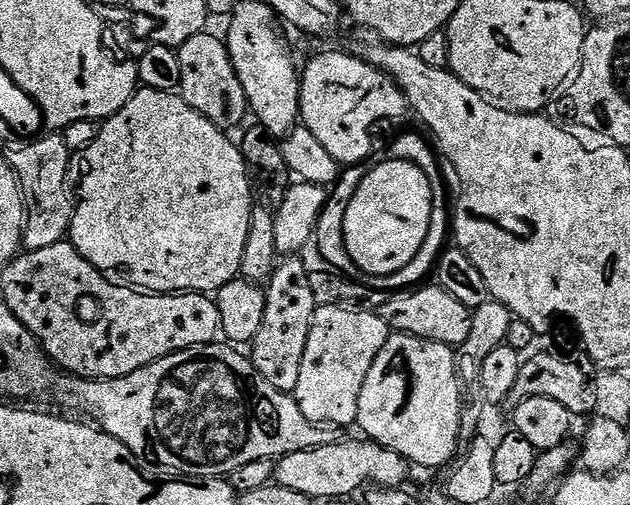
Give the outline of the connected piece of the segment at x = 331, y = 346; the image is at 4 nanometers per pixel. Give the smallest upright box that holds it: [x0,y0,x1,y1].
[295,304,390,427]

